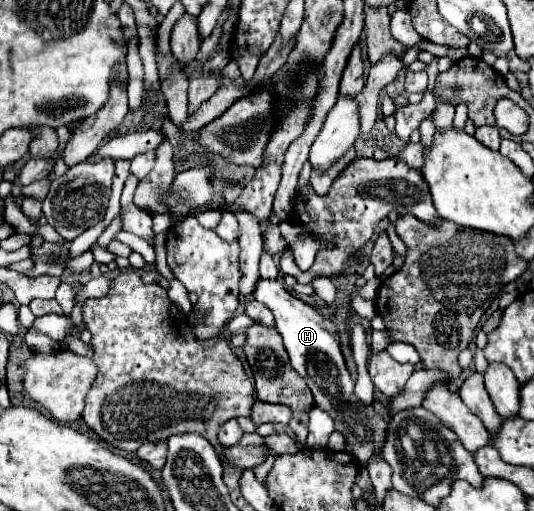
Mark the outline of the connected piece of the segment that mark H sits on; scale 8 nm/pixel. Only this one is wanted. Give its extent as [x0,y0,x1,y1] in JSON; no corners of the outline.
[254,280,388,466]

